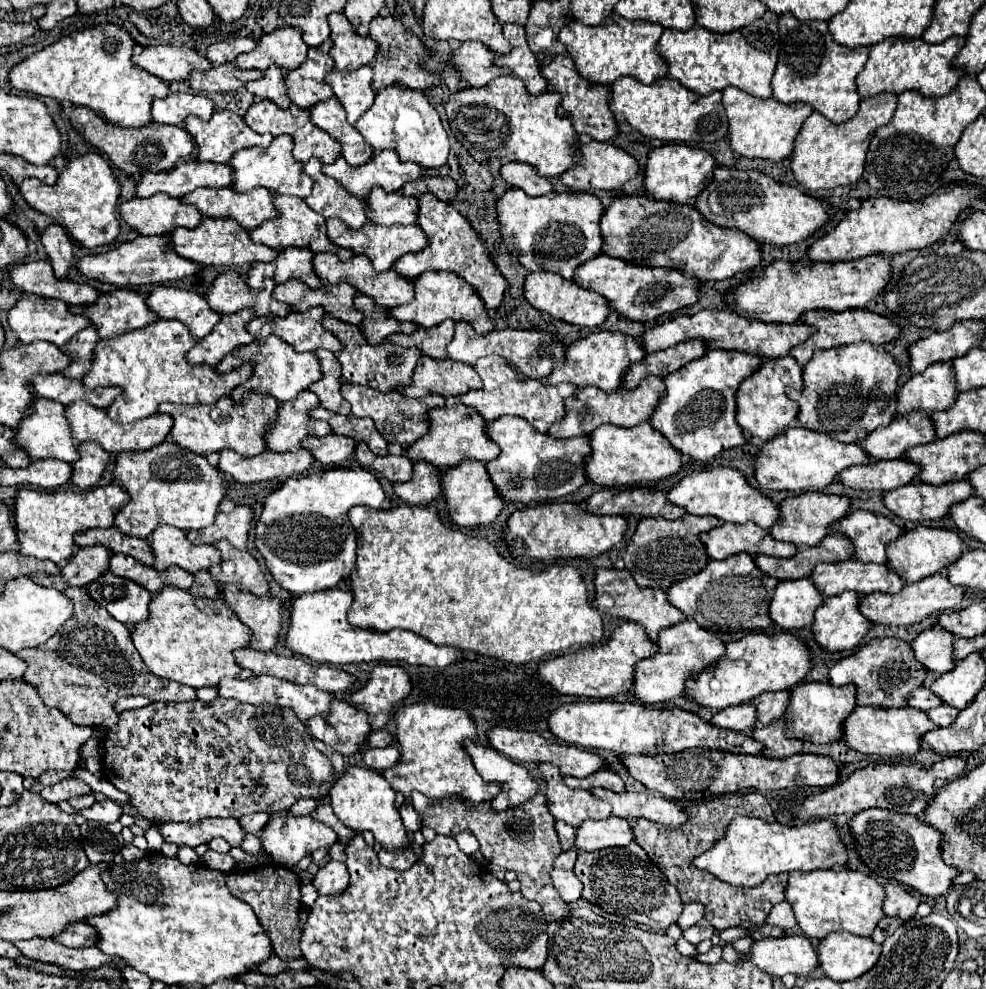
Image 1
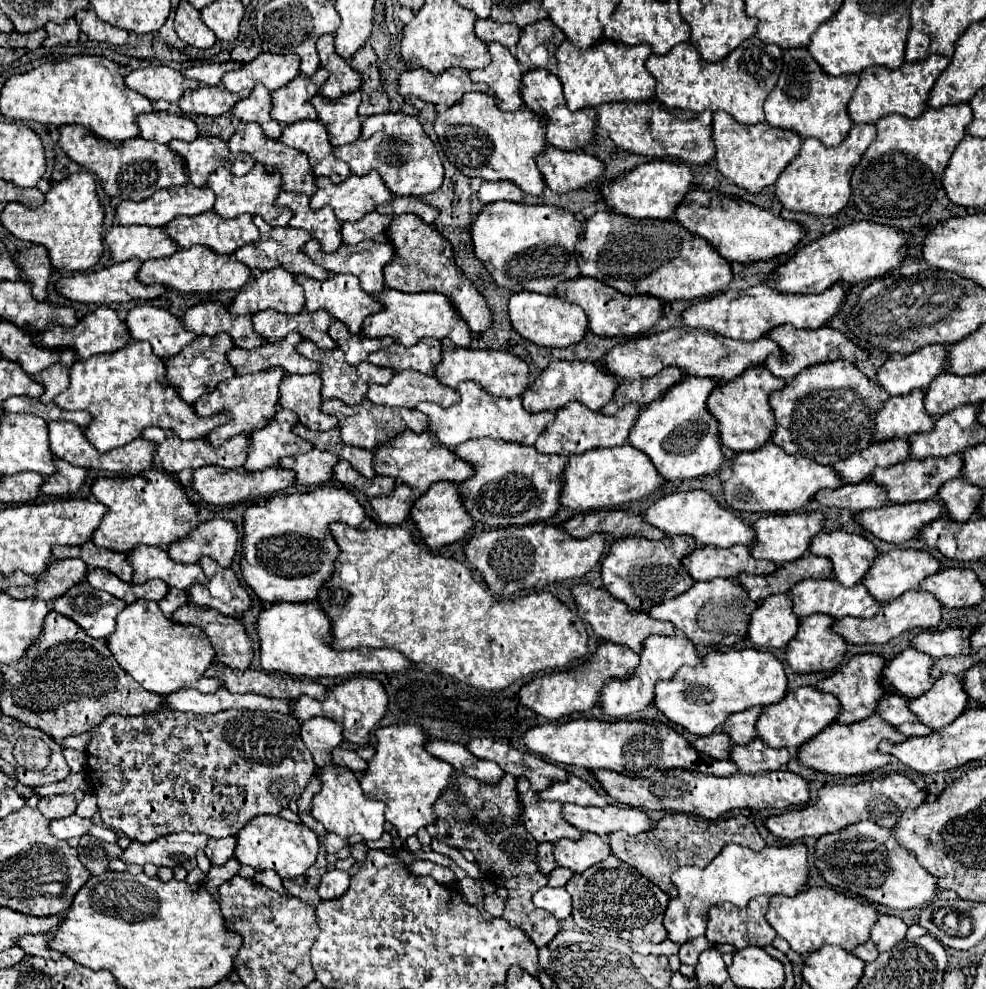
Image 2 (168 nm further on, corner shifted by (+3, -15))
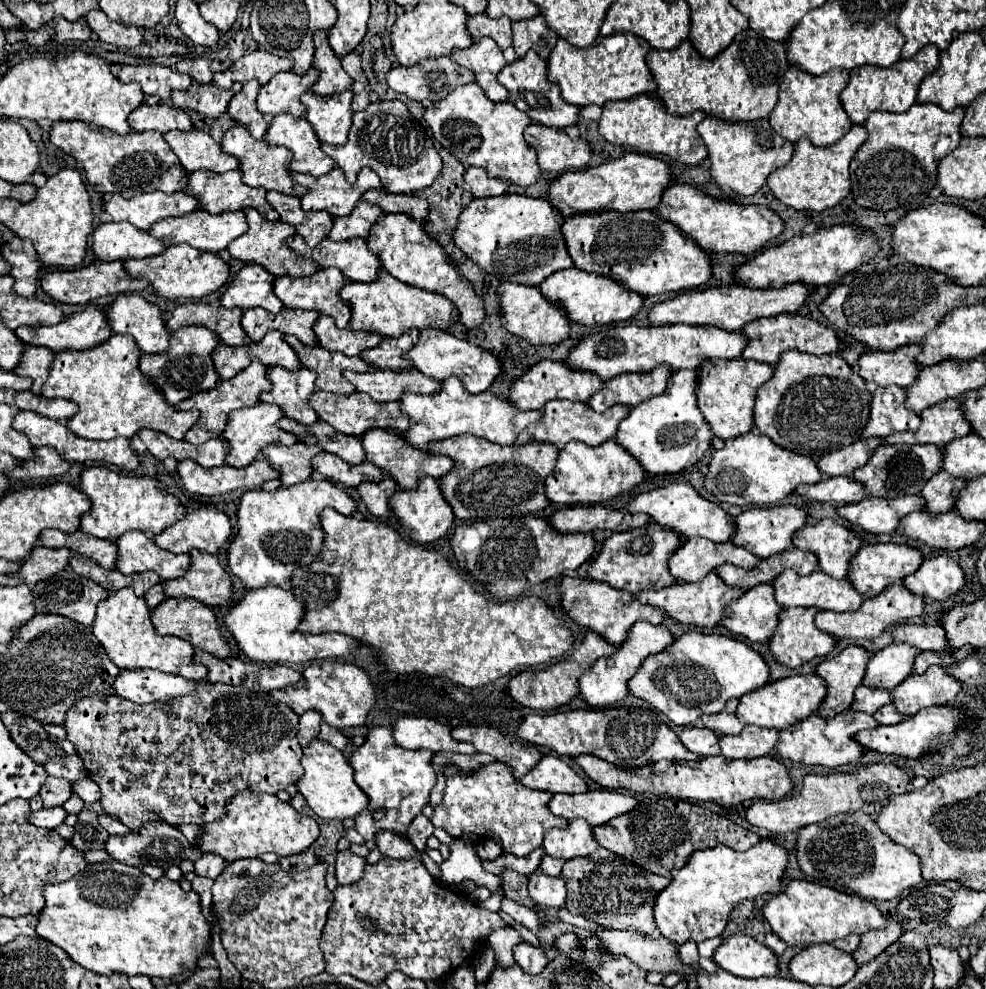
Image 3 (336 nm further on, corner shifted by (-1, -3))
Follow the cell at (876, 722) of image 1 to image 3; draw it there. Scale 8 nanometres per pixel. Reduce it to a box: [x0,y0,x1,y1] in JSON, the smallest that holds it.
[777,712,879,768]

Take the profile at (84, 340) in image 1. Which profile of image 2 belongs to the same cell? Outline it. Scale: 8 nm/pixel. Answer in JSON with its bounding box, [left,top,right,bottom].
[31,350,75,404]

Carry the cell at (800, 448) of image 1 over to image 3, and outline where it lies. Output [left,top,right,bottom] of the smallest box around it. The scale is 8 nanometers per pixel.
[703,432,823,506]

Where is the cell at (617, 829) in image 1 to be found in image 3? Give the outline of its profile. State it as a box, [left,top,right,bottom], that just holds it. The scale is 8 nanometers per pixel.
[543,818,599,860]

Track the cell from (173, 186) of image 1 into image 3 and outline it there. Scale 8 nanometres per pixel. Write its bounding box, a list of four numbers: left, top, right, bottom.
[103,192,197,230]

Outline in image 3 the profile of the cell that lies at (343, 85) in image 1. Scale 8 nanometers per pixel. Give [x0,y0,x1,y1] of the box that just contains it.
[301,90,351,144]

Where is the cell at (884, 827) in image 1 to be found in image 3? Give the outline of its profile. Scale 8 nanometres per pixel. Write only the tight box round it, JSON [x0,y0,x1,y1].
[797,812,923,900]

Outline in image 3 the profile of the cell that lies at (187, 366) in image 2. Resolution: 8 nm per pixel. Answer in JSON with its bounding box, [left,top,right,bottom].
[139,326,219,404]

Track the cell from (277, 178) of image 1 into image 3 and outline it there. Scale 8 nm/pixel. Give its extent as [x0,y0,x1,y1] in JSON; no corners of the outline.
[185,170,279,222]

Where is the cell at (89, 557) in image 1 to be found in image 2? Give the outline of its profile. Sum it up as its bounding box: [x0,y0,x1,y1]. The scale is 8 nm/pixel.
[5,558,89,602]

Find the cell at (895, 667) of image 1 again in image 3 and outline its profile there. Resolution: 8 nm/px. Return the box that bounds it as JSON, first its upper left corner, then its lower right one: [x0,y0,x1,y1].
[815,646,867,716]

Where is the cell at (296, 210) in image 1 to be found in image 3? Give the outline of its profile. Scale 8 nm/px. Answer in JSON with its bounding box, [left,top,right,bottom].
[227,208,317,278]

